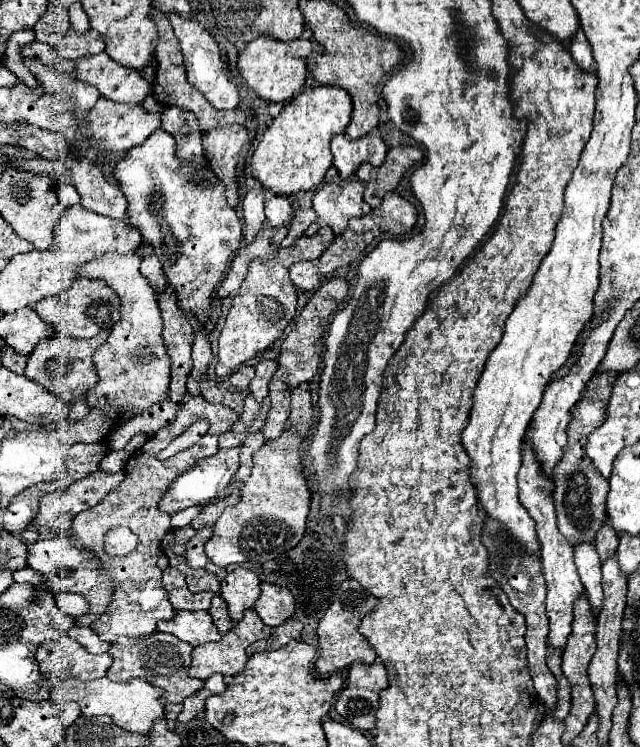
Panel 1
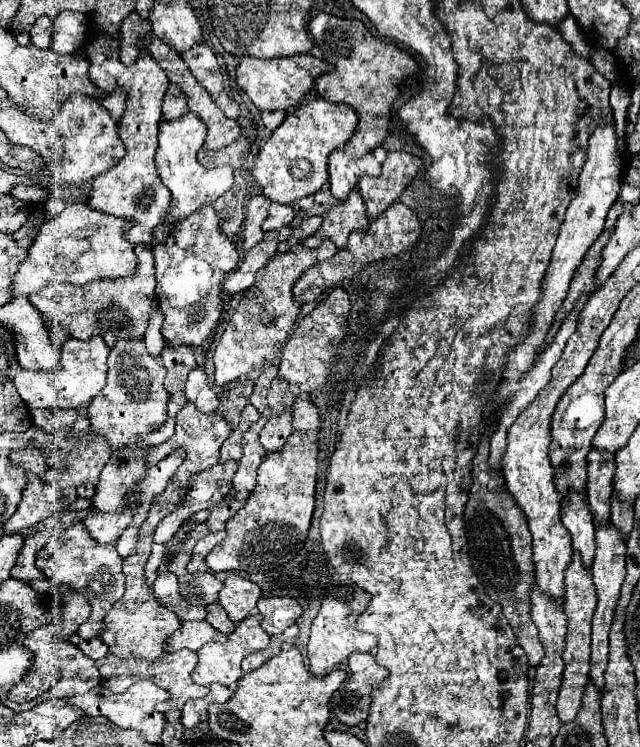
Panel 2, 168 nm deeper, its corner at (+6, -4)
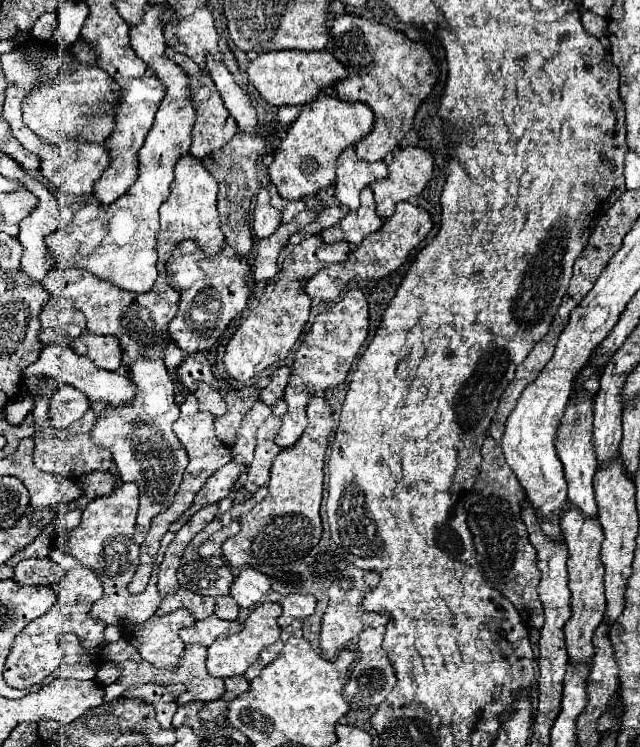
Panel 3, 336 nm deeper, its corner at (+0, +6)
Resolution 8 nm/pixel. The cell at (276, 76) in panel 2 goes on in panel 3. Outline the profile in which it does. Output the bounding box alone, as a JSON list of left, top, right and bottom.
[247,50,347,106]

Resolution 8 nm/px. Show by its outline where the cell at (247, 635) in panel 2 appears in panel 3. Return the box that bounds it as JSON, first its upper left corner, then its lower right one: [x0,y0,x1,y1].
[207,602,281,678]

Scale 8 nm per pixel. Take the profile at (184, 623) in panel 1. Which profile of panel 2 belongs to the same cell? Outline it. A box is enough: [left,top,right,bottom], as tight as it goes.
[167,620,227,650]

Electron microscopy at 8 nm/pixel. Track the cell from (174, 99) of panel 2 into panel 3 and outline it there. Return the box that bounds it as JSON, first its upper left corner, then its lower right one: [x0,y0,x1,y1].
[47,6,195,292]

